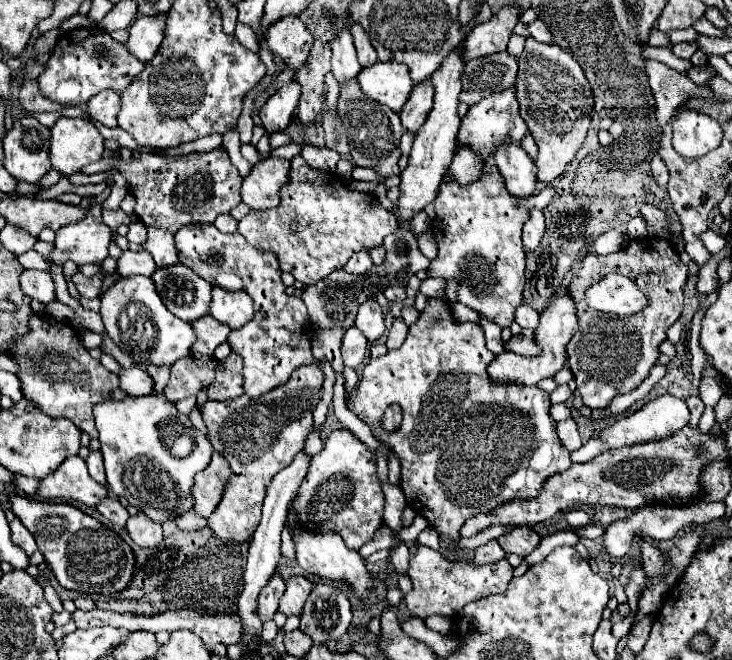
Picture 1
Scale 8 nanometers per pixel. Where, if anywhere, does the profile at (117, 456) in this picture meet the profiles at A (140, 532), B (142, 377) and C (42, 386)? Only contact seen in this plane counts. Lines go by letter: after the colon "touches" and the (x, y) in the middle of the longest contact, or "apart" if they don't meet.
A: touches (150, 517)
B: touches (140, 395)
C: touches (99, 403)

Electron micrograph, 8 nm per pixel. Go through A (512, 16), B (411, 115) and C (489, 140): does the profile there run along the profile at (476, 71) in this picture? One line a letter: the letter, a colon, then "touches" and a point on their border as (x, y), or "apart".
A: touches (484, 55)
B: apart
C: touches (492, 93)

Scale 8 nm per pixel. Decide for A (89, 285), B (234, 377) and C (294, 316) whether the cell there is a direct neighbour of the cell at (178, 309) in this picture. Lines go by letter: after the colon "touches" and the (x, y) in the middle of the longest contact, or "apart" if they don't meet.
A: apart
B: apart
C: touches (196, 273)

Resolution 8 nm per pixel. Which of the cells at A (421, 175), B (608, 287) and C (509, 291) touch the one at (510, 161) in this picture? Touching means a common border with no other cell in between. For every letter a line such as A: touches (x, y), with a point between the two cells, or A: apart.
A: apart
B: apart
C: touches (502, 177)

